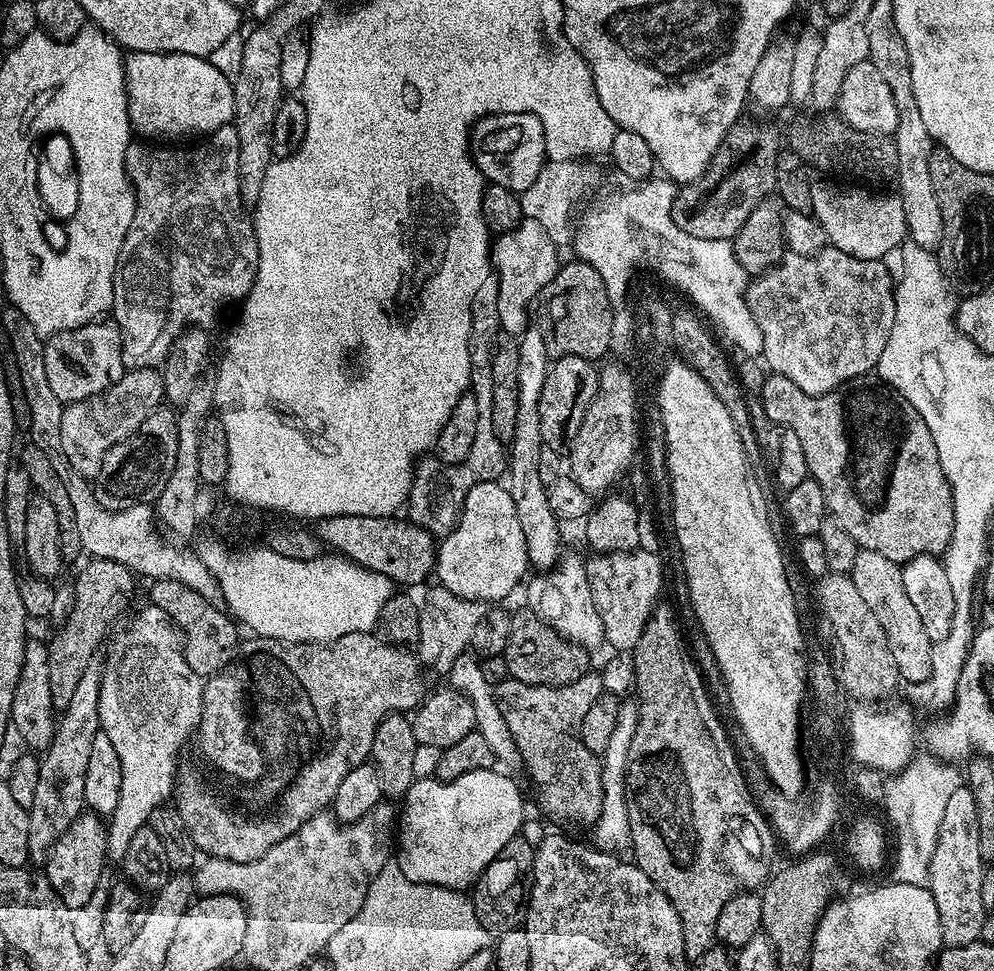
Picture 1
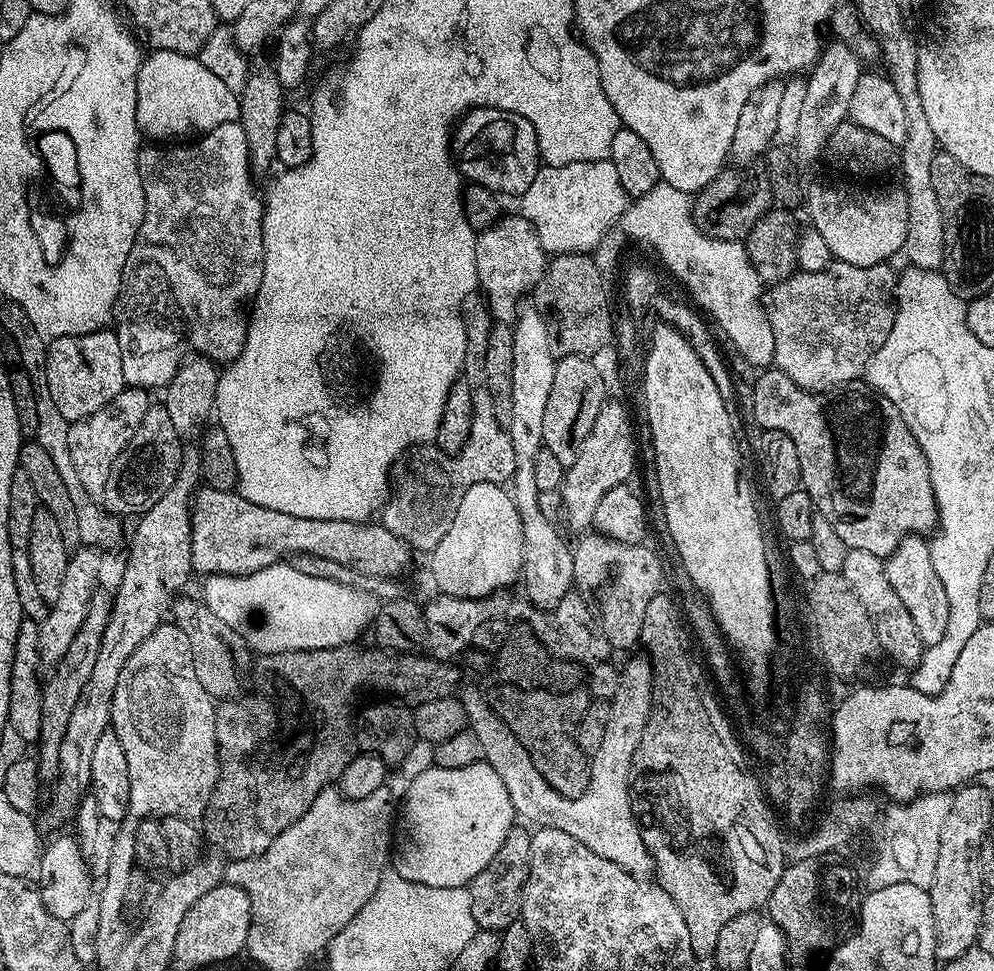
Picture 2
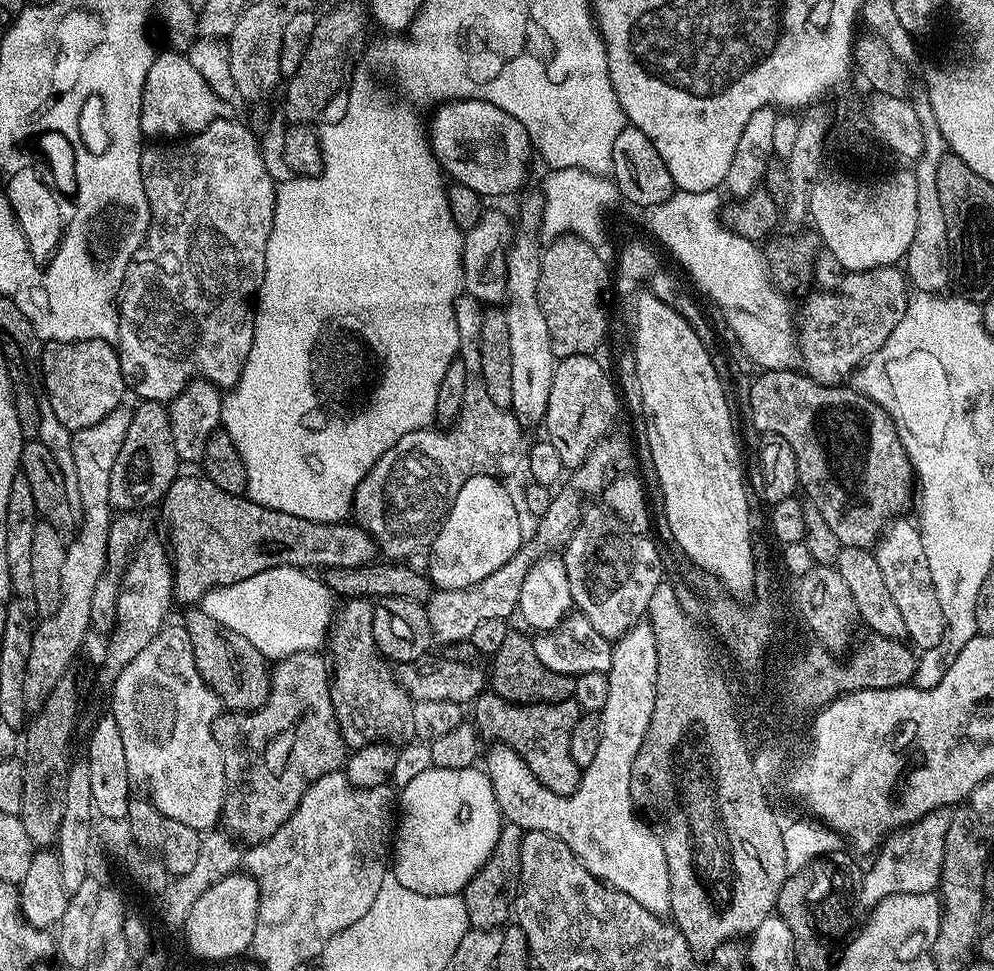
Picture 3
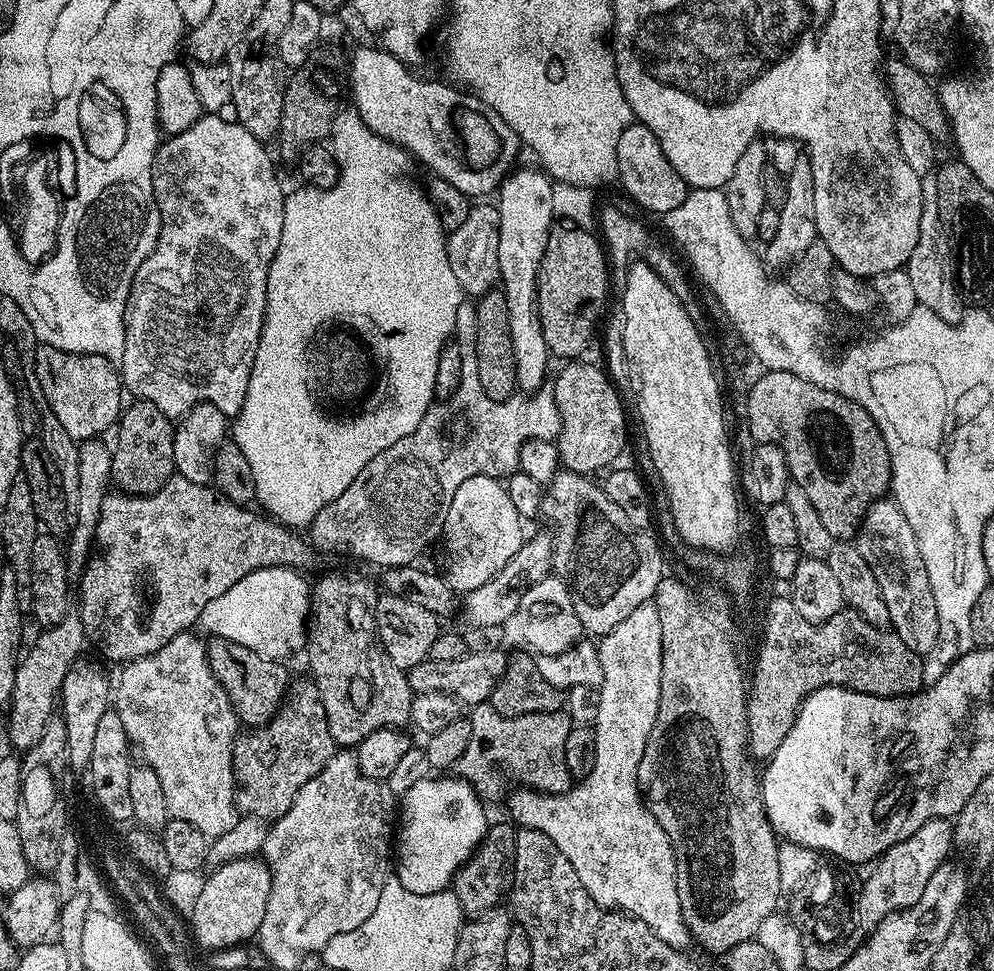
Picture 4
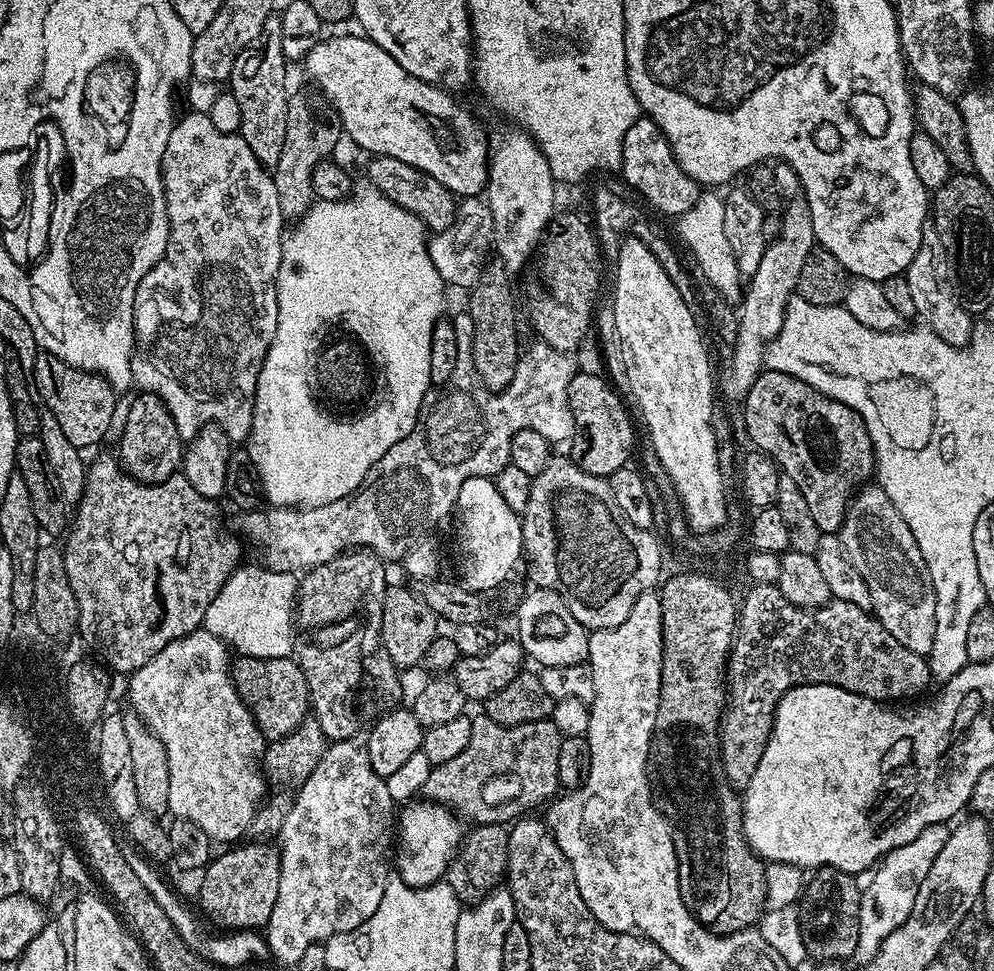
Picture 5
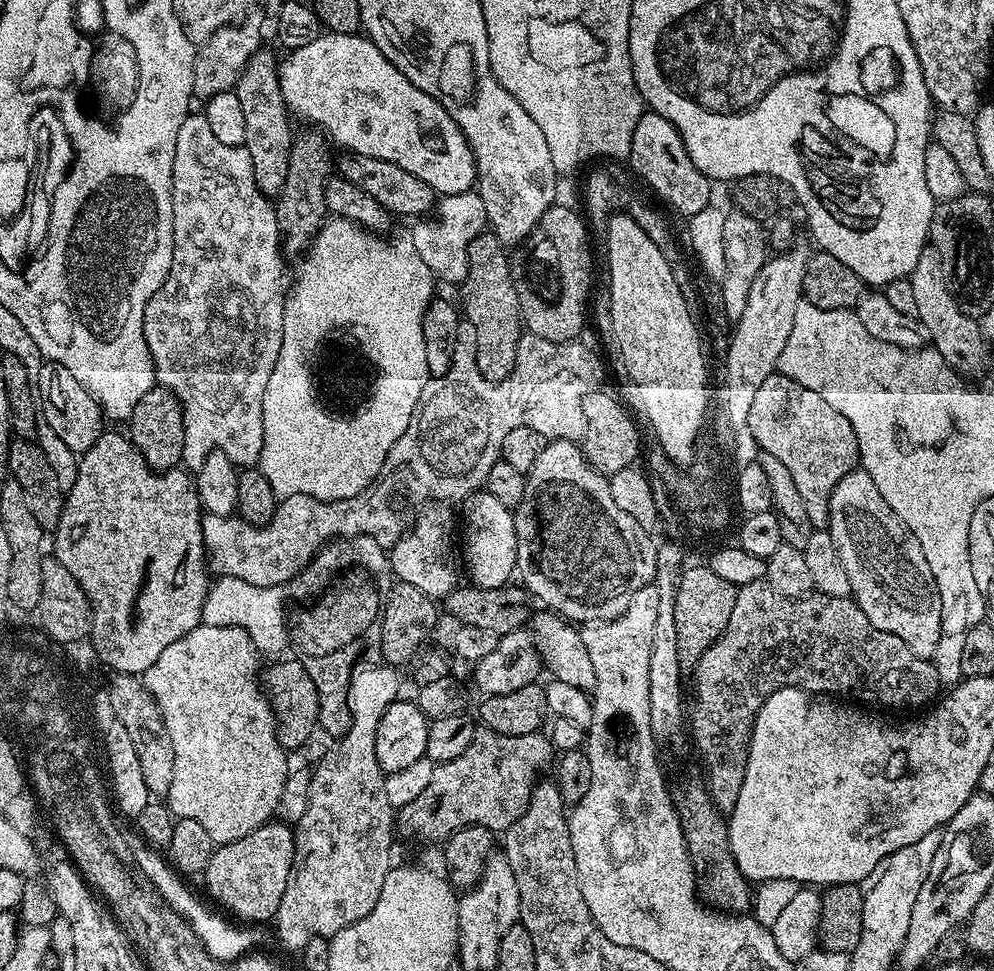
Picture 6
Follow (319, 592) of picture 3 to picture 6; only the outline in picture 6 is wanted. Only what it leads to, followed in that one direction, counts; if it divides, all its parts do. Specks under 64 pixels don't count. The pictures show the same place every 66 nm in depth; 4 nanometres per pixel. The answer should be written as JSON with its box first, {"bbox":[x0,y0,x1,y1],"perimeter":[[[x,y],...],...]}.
{"bbox":[202,577,289,653],"perimeter":[[[219,577],[209,587],[208,597],[202,606],[202,621],[210,626],[232,626],[246,630],[257,653],[280,652],[289,647],[286,627],[286,596],[280,588],[250,586],[242,578]]]}

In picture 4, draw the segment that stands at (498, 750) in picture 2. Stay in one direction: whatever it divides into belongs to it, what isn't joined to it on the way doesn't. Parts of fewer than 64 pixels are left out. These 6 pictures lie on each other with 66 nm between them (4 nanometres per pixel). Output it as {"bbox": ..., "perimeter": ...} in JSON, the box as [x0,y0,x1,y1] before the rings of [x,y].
{"bbox":[507,603,690,950],"perimeter":[[[655,603],[638,606],[638,610],[633,610],[623,622],[618,622],[614,630],[599,637],[598,647],[602,682],[598,689],[600,700],[597,699],[594,704],[597,708],[594,770],[590,770],[586,779],[557,796],[537,792],[535,788],[516,786],[512,793],[507,793],[508,812],[513,816],[509,817],[520,828],[533,828],[546,834],[546,838],[550,838],[550,842],[554,842],[554,846],[558,846],[566,858],[570,858],[570,866],[574,866],[578,882],[586,886],[586,894],[594,898],[598,907],[635,916],[637,920],[646,922],[649,930],[658,934],[662,942],[684,950],[690,944],[690,937],[678,902],[674,850],[666,830],[662,830],[662,826],[658,826],[655,818],[648,813],[636,777],[662,694],[662,622],[658,619]]]}

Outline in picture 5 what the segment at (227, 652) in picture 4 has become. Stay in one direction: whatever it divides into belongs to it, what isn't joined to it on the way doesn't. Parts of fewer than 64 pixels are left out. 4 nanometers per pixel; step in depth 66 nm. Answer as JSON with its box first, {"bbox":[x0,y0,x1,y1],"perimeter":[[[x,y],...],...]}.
{"bbox":[231,655,310,742],"perimeter":[[[237,655],[231,661],[232,681],[242,702],[252,711],[265,741],[275,742],[290,736],[310,716],[308,683],[300,664],[292,656],[259,660],[253,656]]]}

